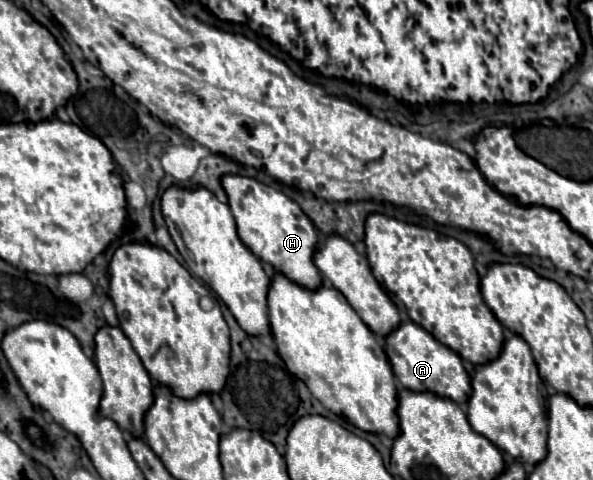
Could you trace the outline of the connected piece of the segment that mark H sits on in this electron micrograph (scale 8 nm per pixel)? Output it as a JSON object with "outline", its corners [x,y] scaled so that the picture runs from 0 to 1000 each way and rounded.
{"outline":[[[376,367],[376,392],[383,400],[386,433],[396,450],[400,483],[410,508],[491,588],[521,604],[535,604],[541,596],[541,571],[528,546],[528,525],[538,513],[538,492],[528,463],[504,433],[504,425],[477,400],[413,367]]]}

